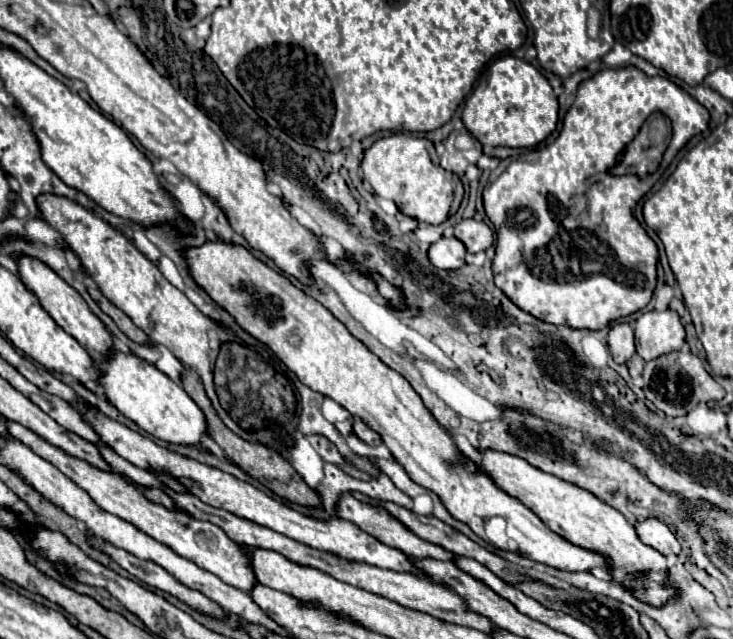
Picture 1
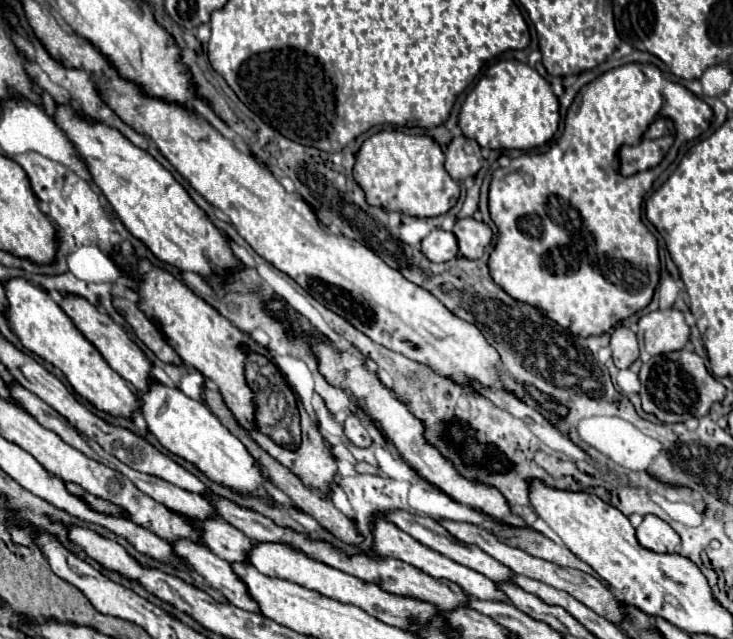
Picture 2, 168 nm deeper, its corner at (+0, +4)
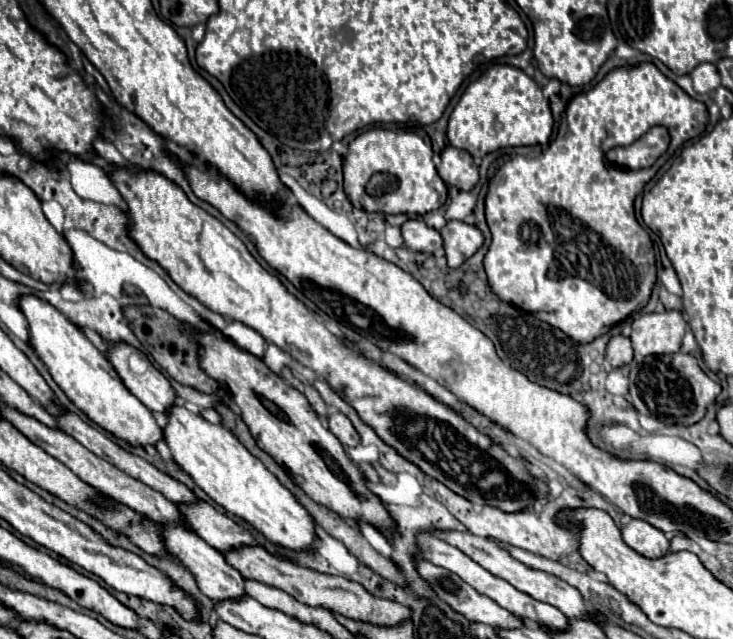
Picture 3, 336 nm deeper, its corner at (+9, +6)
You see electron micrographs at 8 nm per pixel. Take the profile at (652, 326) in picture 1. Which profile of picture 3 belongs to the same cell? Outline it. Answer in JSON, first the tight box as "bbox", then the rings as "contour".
{"bbox":[630,310,686,364],"contour":[[[666,310],[662,314],[641,314],[632,322],[630,340],[634,360],[640,364],[650,355],[674,354],[682,346],[686,322],[678,310]]]}

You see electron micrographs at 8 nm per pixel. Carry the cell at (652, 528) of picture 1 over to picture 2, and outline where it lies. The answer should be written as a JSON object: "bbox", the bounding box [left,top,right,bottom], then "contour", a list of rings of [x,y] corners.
{"bbox":[637,514,681,552],"contour":[[[647,514],[637,528],[637,540],[641,546],[653,552],[675,552],[681,544],[679,534],[661,518]]]}

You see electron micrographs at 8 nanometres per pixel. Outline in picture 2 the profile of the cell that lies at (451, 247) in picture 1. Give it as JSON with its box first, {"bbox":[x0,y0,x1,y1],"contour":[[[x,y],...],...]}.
{"bbox":[421,228,459,262],"contour":[[[435,228],[427,238],[423,238],[421,250],[431,262],[447,262],[447,260],[453,260],[459,254],[455,234],[445,232],[441,228]]]}

